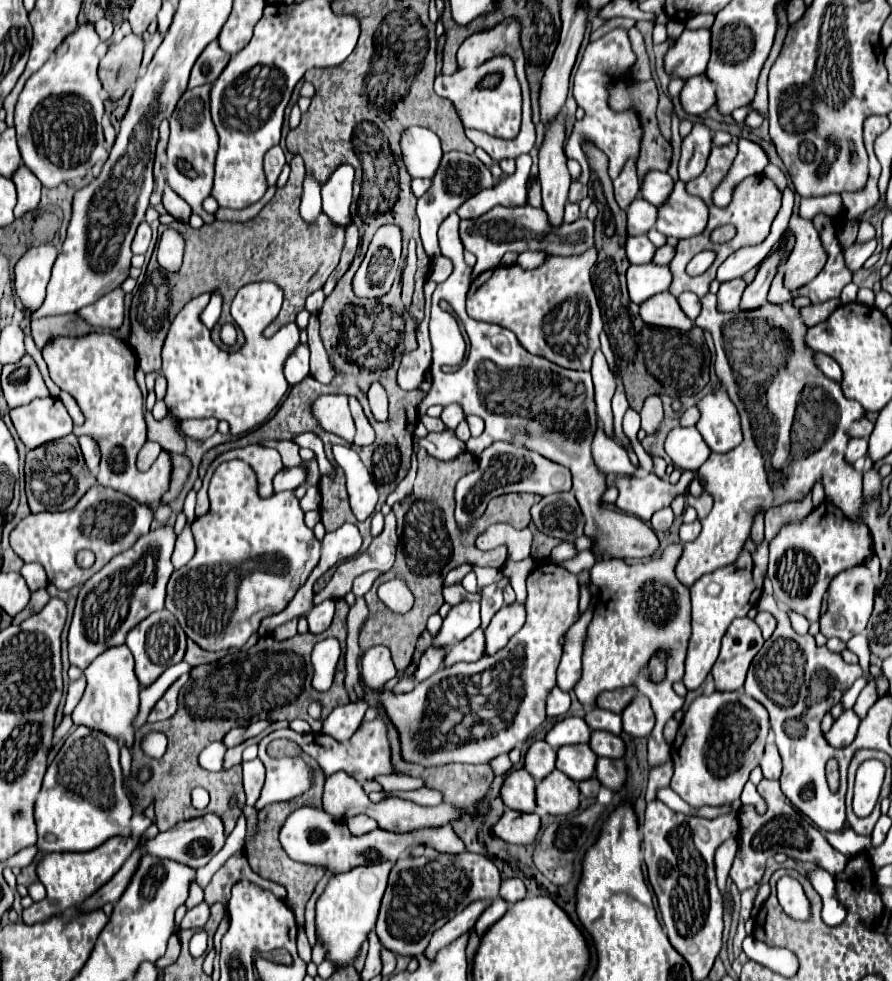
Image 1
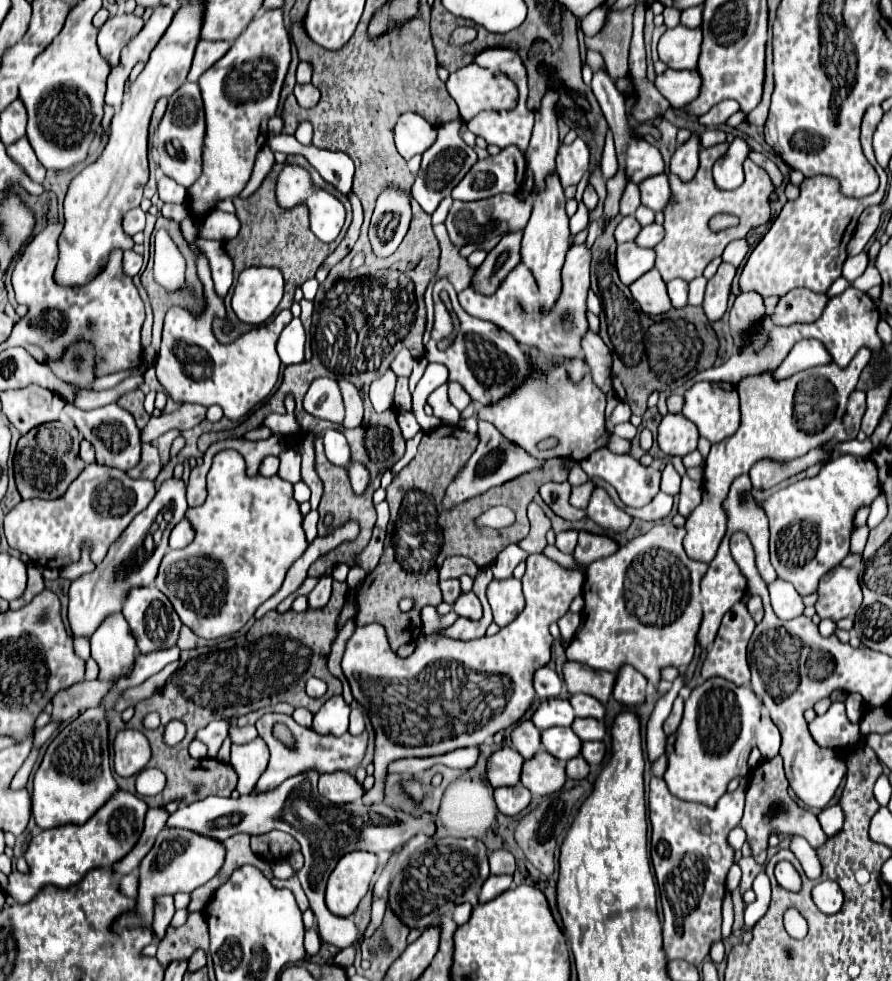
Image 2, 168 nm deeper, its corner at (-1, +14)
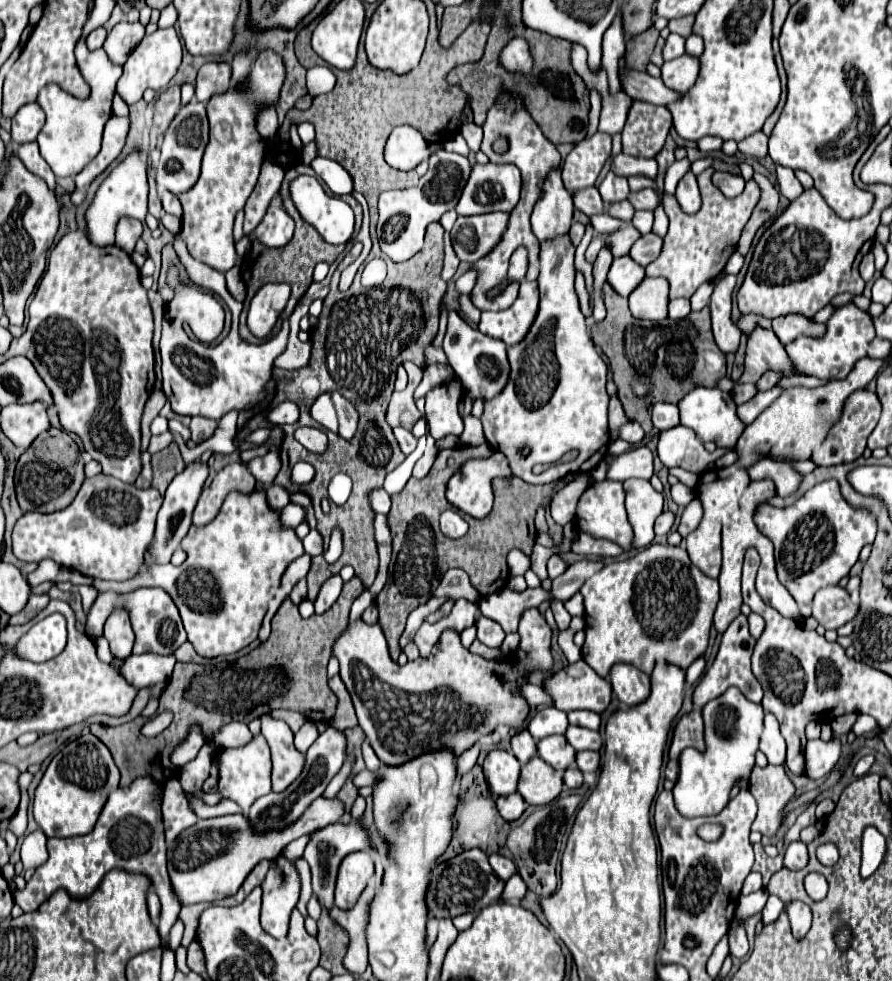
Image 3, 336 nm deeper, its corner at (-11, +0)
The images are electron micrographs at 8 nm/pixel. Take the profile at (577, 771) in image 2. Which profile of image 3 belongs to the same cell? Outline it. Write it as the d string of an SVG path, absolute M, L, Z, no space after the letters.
M567 767L567 771L563 773L563 783L569 787L569 789L577 789L581 787L583 783L583 775L577 767Z

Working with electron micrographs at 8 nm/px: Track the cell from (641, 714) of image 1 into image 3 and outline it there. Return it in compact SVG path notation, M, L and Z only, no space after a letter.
M615 663L609 671L609 681L617 699L629 707L647 699L647 693L651 691L649 675L627 663Z

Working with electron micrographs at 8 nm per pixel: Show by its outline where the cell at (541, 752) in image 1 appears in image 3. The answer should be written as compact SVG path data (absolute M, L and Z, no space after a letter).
M527 729L511 737L511 751L519 759L519 763L527 763L527 759L535 755L535 739L529 735Z

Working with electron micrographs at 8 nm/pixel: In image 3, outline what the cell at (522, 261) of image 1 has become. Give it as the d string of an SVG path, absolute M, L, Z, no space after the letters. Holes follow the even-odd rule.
M551 239L551 243L541 245L541 273L539 273L539 291L541 303L529 333L515 345L507 347L507 359L511 365L511 373L507 385L499 395L485 401L485 409L481 415L485 439L493 451L501 451L515 477L521 477L527 483L549 483L551 479L533 475L533 465L551 465L557 463L567 451L579 449L579 457L569 463L569 471L555 473L555 481L567 473L587 473L597 467L597 463L605 457L609 445L609 427L607 427L607 405L609 395L605 391L607 383L607 363L603 361L601 351L593 345L591 335L585 325L585 317L579 309L577 293L575 293L575 267L573 267L575 247L569 239ZM527 443L531 447L531 455L527 459L515 459L515 447Z

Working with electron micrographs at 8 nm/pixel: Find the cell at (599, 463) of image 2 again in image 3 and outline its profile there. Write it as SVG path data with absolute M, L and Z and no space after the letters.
M627 479L623 482L625 507L633 527L631 549L643 549L653 541L653 523L663 511L663 495L657 493L645 479Z

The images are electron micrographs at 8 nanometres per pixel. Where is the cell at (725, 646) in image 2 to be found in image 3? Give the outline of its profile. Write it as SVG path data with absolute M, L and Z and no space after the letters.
M739 615L723 633L721 637L721 645L717 651L717 657L713 661L713 665L705 671L705 675L701 677L701 681L697 683L695 691L693 691L693 705L703 707L705 703L709 703L711 699L719 697L721 693L725 693L727 687L737 685L741 689L741 693L753 701L753 703L761 703L763 697L763 689L761 683L755 679L753 671L751 671L751 655L753 655L753 647L755 647L755 639L749 635L749 627L747 627L747 617Z

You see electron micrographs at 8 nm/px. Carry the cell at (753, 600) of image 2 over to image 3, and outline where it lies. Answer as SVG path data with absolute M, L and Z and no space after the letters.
M751 613L751 615L747 617L747 623L749 623L749 633L751 633L751 637L753 637L753 639L759 639L759 635L761 635L761 631L763 631L763 617Z

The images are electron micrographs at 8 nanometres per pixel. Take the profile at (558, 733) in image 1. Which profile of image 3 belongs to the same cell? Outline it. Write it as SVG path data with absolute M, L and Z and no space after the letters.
M545 707L539 709L533 719L527 725L527 731L535 737L535 739L543 739L545 735L553 735L553 733L561 733L565 731L565 727L569 727L567 723L567 715L555 707Z

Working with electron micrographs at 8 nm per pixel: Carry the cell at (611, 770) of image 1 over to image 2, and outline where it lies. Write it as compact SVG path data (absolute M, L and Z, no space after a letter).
M589 741L589 743L583 745L581 755L585 757L585 761L591 767L599 767L603 763L603 759L605 759L605 743L603 741Z

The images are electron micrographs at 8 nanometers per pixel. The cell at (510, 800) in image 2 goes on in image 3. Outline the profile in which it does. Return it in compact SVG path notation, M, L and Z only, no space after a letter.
M511 793L511 795L495 797L495 807L505 821L515 821L521 817L527 805L523 803L523 797L519 793Z

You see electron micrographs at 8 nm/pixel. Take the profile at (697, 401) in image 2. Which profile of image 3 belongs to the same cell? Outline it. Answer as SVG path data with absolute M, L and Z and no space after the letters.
M695 387L695 391L689 391L681 401L679 401L679 417L681 425L689 427L695 431L695 435L705 443L705 441L715 441L717 447L735 447L739 435L743 433L745 425L737 417L737 405L731 397L731 393L723 393L719 389L707 389L707 387Z

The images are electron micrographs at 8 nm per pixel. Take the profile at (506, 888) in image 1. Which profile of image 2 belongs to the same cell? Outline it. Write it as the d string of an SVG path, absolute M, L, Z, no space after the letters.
M493 851L489 855L491 875L513 875L515 873L515 857L509 851Z

